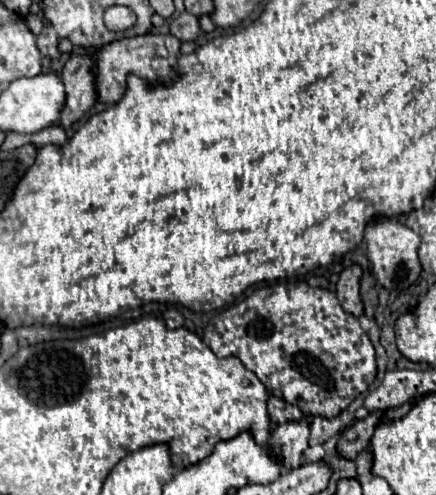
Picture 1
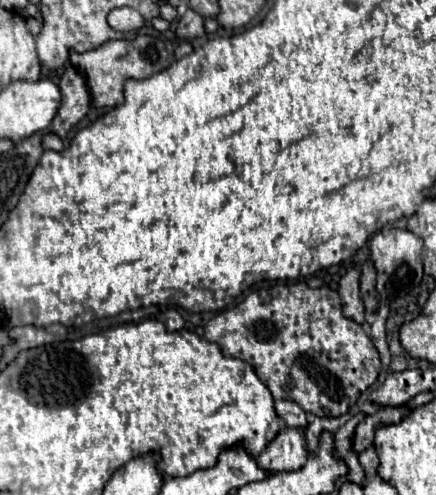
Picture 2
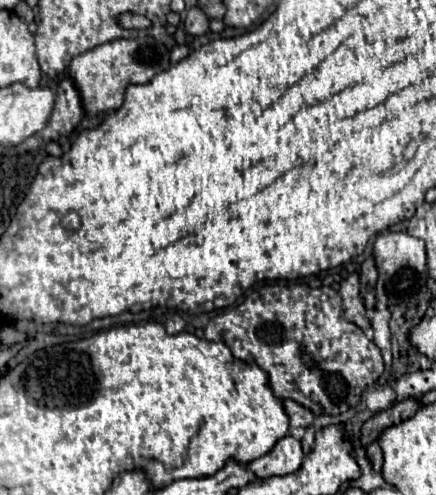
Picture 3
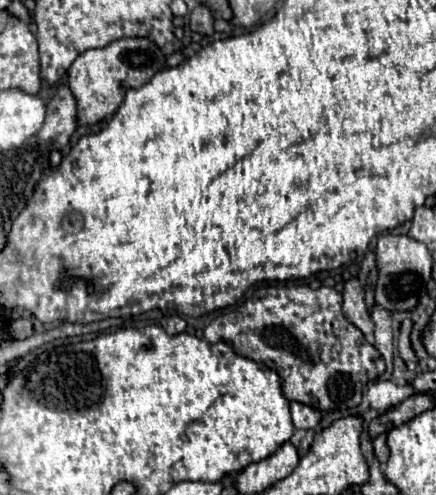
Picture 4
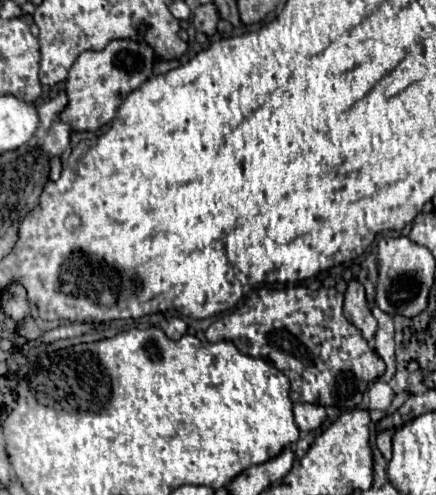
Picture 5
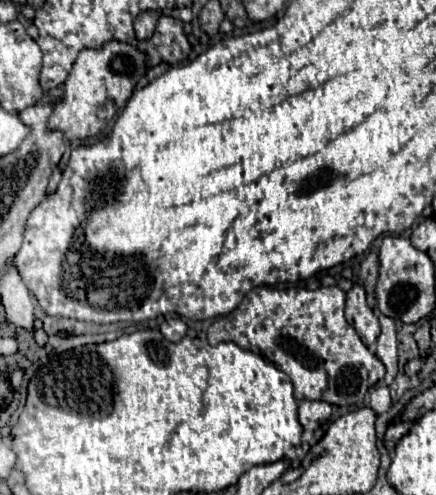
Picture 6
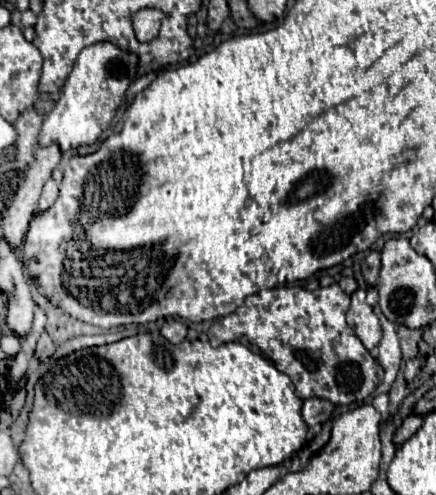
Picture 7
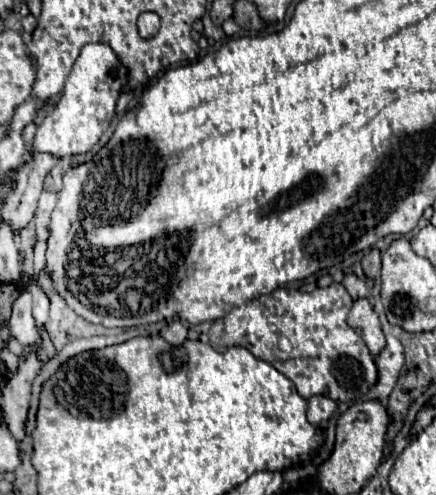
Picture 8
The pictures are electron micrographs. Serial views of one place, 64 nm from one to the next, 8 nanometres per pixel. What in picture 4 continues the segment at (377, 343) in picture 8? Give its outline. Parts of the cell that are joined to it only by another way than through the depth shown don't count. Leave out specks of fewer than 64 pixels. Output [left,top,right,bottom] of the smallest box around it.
[344,278,374,336]

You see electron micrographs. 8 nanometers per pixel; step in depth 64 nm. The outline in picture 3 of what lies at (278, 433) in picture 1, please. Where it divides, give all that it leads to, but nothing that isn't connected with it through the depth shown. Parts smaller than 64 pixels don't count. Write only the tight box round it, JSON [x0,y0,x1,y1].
[248,434,304,478]

